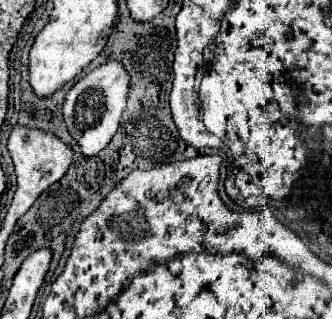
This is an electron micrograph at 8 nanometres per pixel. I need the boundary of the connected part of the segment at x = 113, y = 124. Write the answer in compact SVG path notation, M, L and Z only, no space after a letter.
M107 61L93 71L89 71L83 79L79 79L65 97L63 103L63 117L69 133L79 141L83 155L93 157L97 155L115 135L121 113L127 103L129 95L129 73L121 61Z

